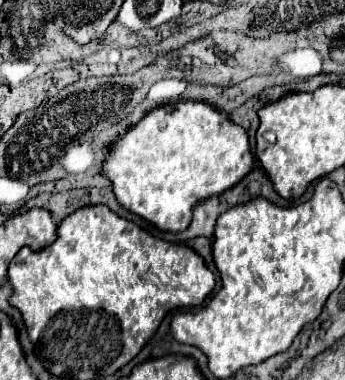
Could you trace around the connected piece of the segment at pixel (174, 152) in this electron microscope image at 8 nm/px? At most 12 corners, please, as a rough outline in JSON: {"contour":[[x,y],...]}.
{"contour":[[206,102],[146,112],[100,172],[162,232],[252,170],[248,134]]}

